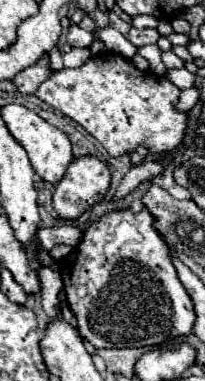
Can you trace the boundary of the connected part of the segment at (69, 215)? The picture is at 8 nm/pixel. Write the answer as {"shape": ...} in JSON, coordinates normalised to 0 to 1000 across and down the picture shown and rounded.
{"shape":[[[459,407],[361,417],[273,486],[254,543],[293,575],[380,575],[410,554],[507,528],[537,491],[537,444]]]}

